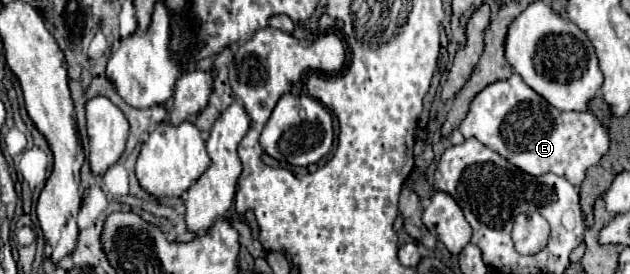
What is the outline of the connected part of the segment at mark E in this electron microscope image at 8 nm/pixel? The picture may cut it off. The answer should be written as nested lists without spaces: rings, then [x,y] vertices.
[[[519,74],[493,82],[471,102],[467,118],[459,126],[465,138],[477,138],[495,150],[519,170],[541,176],[547,172],[561,174],[573,186],[581,186],[587,168],[595,166],[609,150],[609,132],[591,112],[549,110],[549,102],[529,88]]]

